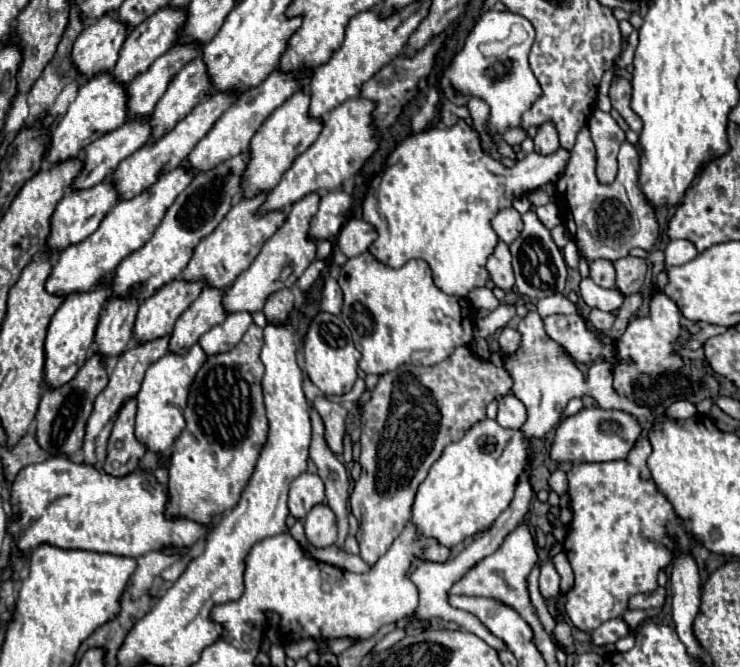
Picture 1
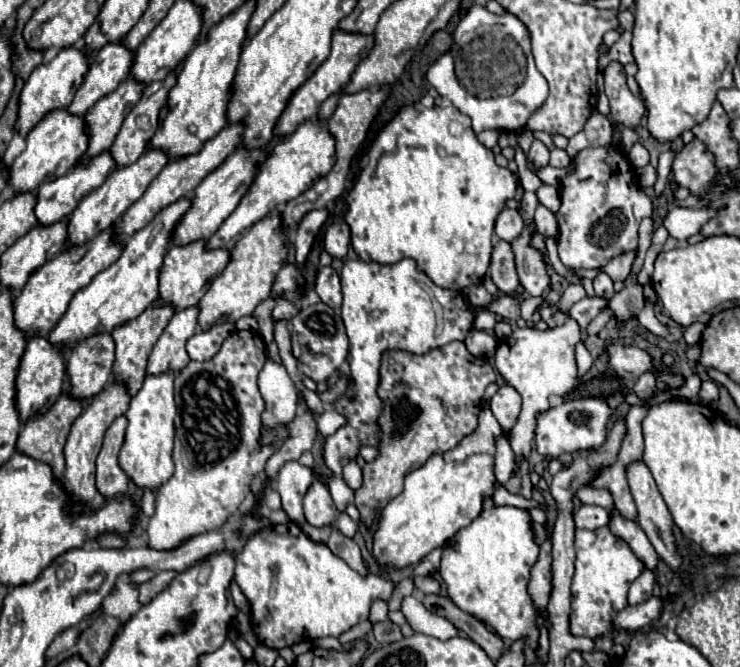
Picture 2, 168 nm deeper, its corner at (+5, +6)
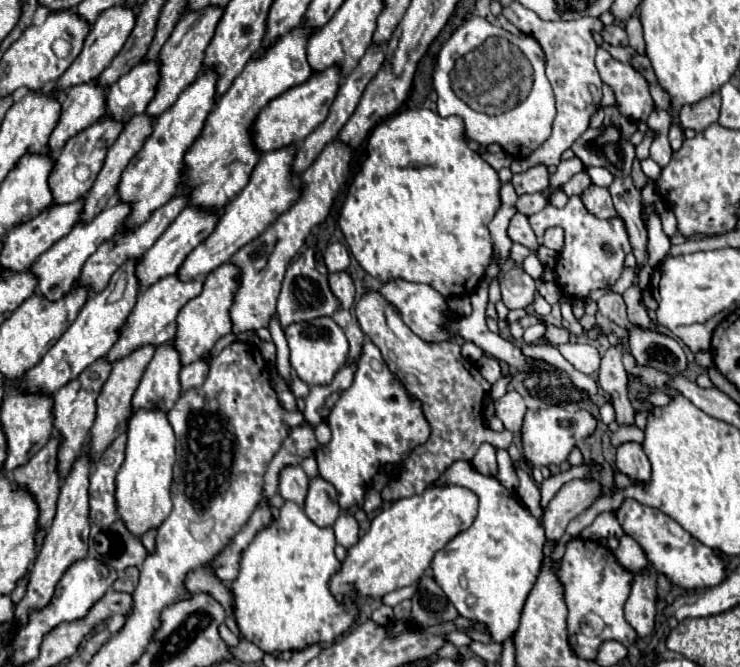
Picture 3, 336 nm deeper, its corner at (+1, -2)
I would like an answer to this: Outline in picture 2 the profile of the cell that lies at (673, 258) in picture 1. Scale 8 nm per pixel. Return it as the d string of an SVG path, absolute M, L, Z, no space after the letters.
M669 208L663 224L669 230L669 236L673 236L679 242L687 242L687 238L695 236L699 228L715 214L715 210L691 210L691 208Z

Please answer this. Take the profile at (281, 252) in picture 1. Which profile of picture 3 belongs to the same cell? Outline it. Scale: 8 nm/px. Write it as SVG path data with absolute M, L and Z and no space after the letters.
M223 264L221 268L213 270L203 280L203 290L199 296L189 300L181 312L177 314L177 332L173 338L173 346L177 348L181 356L181 366L193 364L193 360L199 360L205 352L213 348L213 344L231 332L231 318L229 318L229 306L233 302L233 294L237 290L237 276L239 270L233 264Z

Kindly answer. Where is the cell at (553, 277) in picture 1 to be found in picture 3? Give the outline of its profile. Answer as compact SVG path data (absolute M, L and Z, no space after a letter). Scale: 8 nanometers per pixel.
M537 192L537 194L523 194L523 196L519 196L517 202L515 202L517 212L521 212L521 214L525 214L525 216L531 216L531 214L543 210L545 206L547 206L547 198L545 198L543 194L539 194L539 192Z

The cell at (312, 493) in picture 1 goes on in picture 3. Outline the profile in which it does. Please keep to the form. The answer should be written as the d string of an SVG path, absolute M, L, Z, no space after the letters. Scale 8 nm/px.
M289 466L289 468L281 470L279 494L285 500L291 500L291 502L303 506L305 496L307 496L307 486L309 486L309 478L301 466Z

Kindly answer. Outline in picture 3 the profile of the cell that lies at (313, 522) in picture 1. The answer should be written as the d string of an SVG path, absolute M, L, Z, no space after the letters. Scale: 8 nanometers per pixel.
M321 476L311 478L303 508L317 526L333 526L341 514L341 508L337 504L337 490L327 480L321 480Z

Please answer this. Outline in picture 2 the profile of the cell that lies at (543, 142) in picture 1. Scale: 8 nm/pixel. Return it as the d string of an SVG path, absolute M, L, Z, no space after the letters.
M533 140L533 146L531 146L527 158L529 158L531 166L537 166L537 168L539 166L547 166L547 162L549 162L549 148L541 140Z

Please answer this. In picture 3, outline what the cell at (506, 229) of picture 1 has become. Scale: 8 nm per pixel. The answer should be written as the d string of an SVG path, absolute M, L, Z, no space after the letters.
M515 214L511 218L507 232L513 242L521 242L522 245L531 248L531 250L535 250L539 246L537 238L529 226L529 220L523 214Z

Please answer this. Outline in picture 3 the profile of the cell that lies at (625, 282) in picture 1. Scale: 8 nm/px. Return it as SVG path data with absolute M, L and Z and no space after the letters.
M623 270L623 274L621 274L621 278L617 280L617 284L613 286L613 290L617 292L617 294L623 294L631 284L633 284L633 280L635 280L635 272L631 272L631 270Z

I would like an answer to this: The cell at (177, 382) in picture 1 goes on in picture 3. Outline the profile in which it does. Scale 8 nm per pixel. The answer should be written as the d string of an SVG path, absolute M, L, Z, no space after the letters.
M137 410L129 422L125 460L115 478L117 514L125 528L141 538L151 528L159 528L171 512L171 476L175 464L175 434L161 410Z

